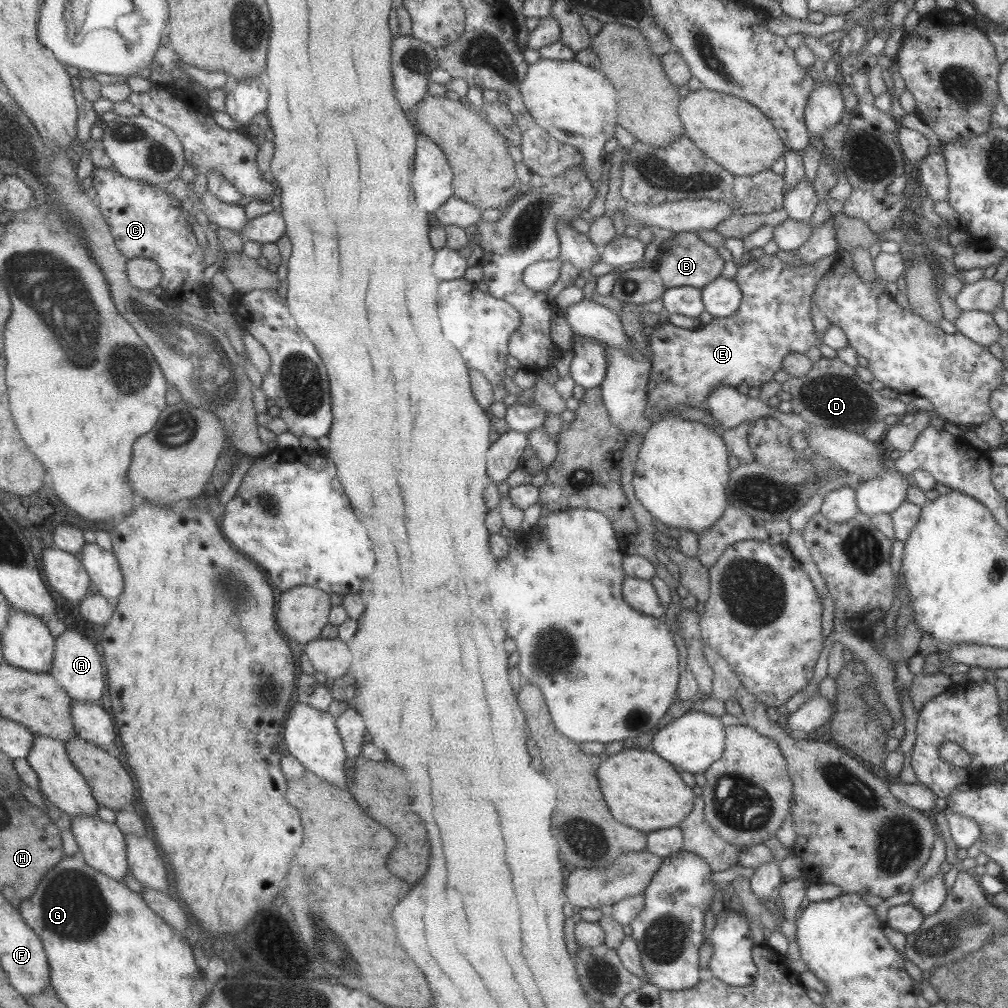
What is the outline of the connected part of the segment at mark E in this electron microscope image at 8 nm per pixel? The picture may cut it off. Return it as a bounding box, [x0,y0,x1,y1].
[646,253,839,423]

